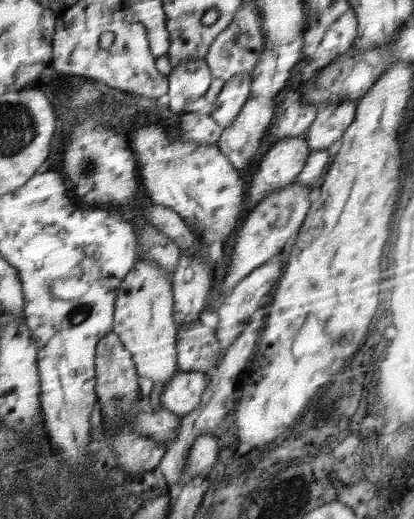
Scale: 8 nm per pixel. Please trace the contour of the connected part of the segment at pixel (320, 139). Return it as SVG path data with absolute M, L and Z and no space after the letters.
M332 101L329 105L320 105L317 117L305 132L311 152L328 148L342 138L342 132L349 128L354 120L354 104L350 101Z

